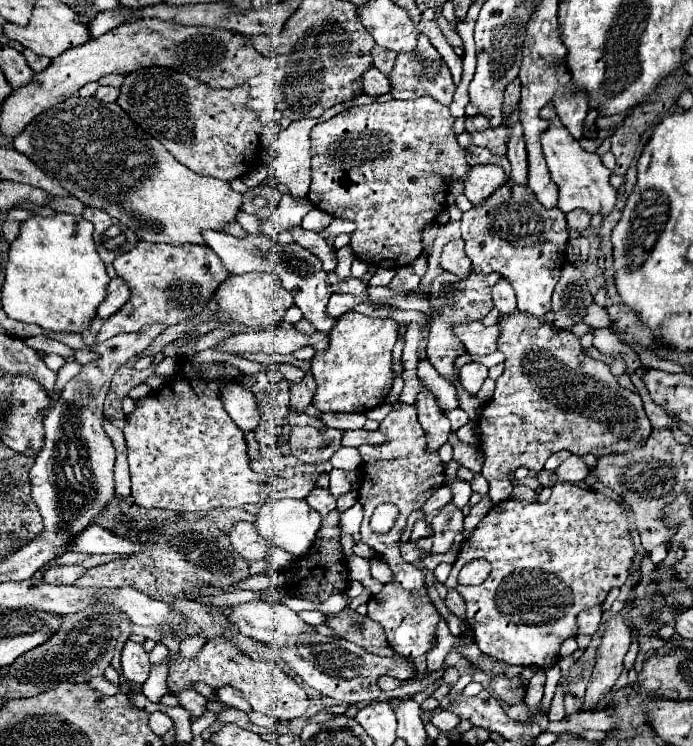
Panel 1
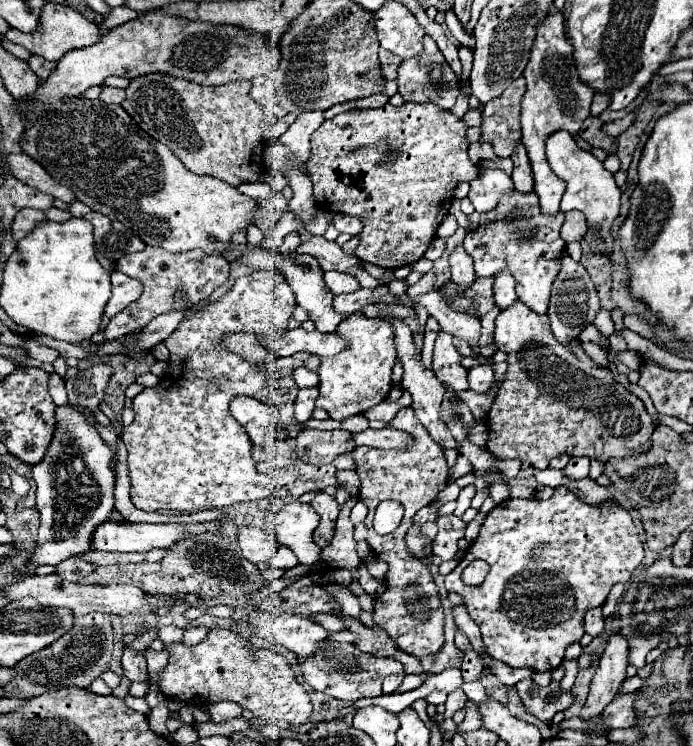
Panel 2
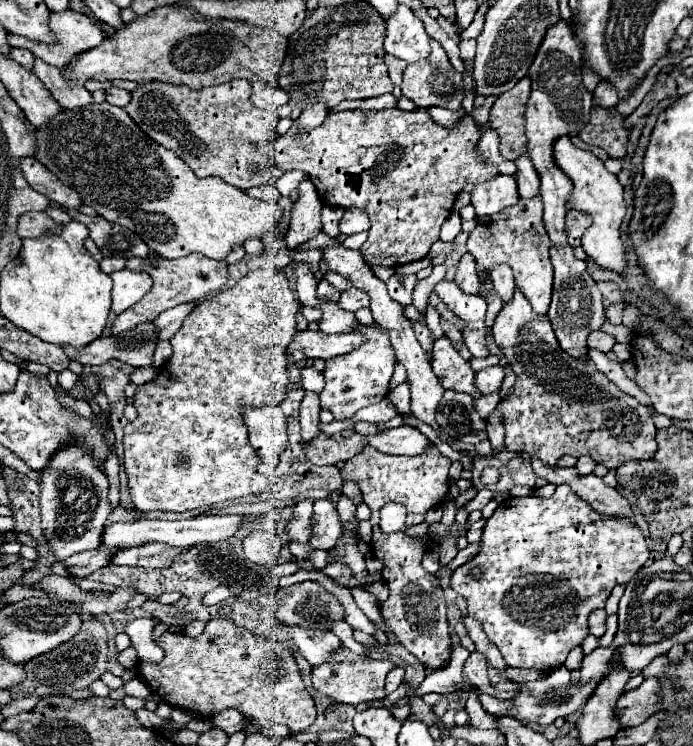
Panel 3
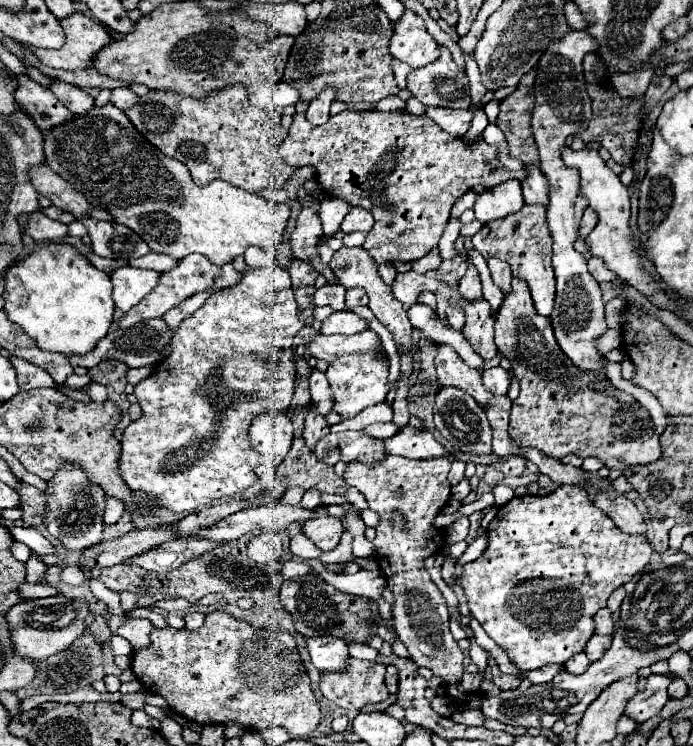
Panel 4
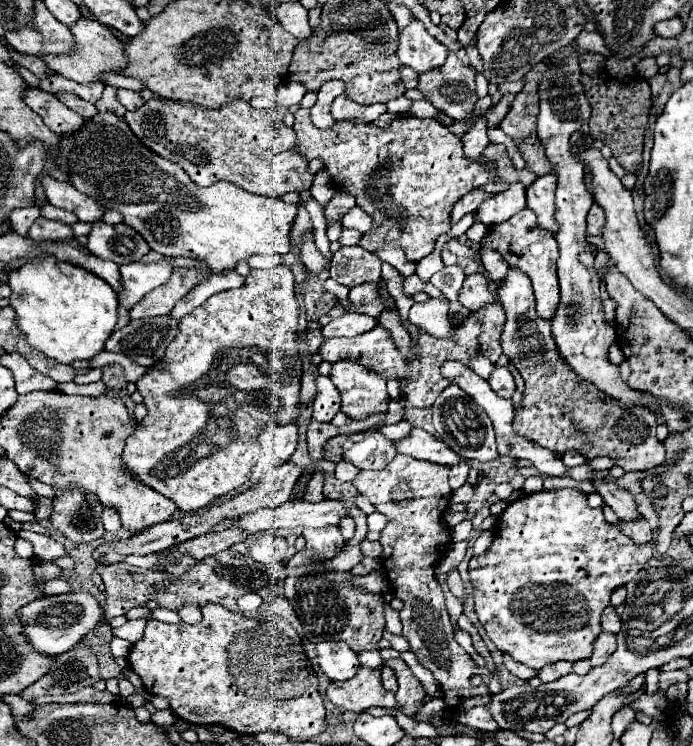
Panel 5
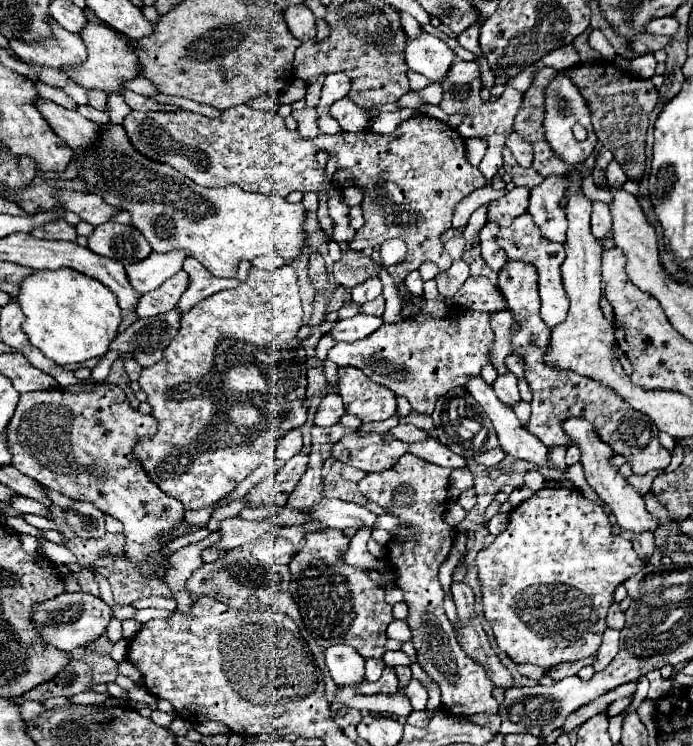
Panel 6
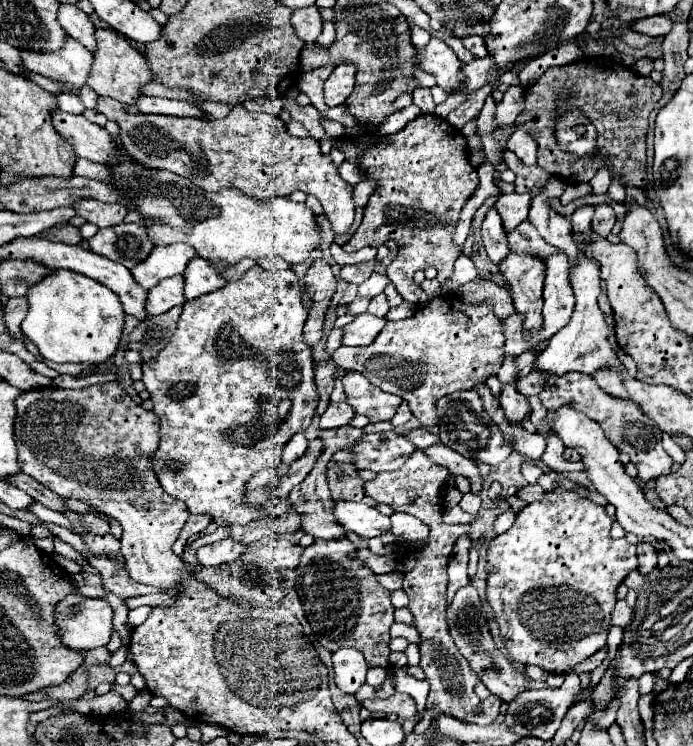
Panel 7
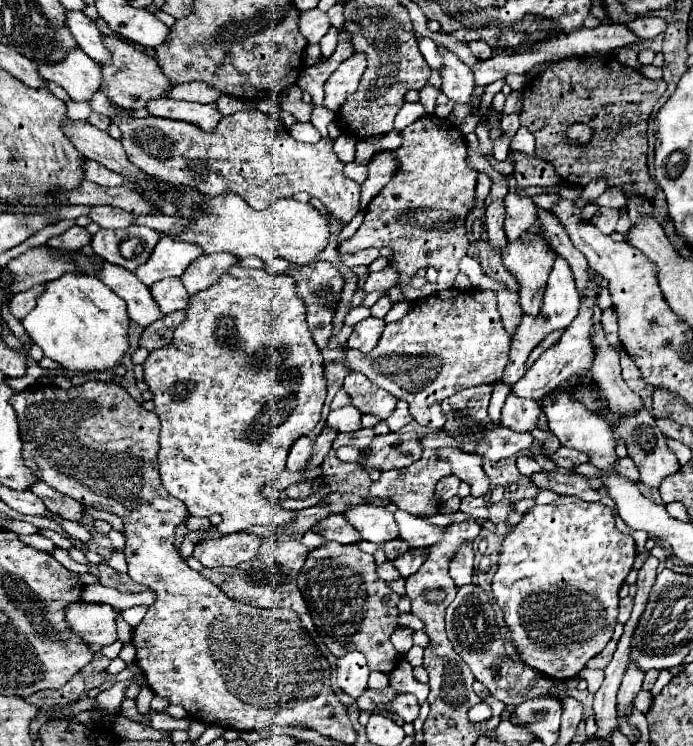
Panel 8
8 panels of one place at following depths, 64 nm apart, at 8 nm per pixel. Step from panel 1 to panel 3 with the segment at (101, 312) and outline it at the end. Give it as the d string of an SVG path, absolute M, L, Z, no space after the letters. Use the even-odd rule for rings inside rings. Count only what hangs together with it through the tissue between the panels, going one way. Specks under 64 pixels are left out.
M118 270L110 274L114 288L112 288L112 312L120 314L126 308L134 306L150 288L152 288L152 276L148 272L136 272L136 270Z

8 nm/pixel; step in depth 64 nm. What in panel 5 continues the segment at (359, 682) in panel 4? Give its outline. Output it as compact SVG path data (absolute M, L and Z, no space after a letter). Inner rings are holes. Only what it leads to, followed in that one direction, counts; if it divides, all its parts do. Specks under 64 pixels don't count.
M366 666L360 668L360 672L346 682L332 682L326 696L344 710L352 712L364 712L372 706L380 708L392 708L392 710L402 710L400 704L396 702L395 694L382 688L380 684L380 670L370 670Z

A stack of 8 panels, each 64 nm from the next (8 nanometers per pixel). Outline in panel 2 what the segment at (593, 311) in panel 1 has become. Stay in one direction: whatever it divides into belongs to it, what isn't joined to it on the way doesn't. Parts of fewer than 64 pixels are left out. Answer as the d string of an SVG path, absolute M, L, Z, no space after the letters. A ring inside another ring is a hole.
M600 310L600 312L598 312L594 326L596 326L604 336L612 336L612 334L616 332L614 322L612 322L612 318L610 318L610 312L608 312L608 310Z

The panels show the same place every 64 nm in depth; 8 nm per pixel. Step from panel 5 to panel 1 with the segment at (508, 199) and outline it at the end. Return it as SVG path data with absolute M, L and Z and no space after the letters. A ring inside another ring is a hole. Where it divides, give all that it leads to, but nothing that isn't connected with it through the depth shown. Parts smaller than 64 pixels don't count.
M472 166L468 172L468 178L464 180L466 184L466 198L472 204L480 204L486 198L490 198L500 186L504 186L506 174L500 166Z

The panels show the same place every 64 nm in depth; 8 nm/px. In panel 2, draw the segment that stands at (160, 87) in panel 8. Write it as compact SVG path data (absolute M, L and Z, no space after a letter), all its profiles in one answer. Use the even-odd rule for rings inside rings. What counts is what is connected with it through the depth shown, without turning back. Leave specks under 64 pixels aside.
M46 4L44 6L44 16L40 16L40 22L42 22L42 28L40 32L34 32L34 34L20 34L16 32L14 28L6 34L6 38L14 44L20 44L24 48L28 48L32 54L36 56L42 56L50 62L58 62L66 52L70 50L76 50L76 48L84 48L84 46L90 46L90 44L96 44L96 40L100 40L100 28L98 24L86 20L80 12L72 10L70 6L58 6L58 4Z

